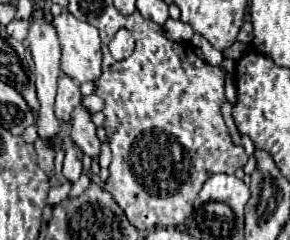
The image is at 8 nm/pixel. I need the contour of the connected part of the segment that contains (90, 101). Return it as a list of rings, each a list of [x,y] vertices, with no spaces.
[[[91,94],[91,96],[83,96],[83,106],[91,112],[91,114],[95,114],[95,112],[99,112],[99,110],[103,110],[103,98],[99,98],[97,94]]]

